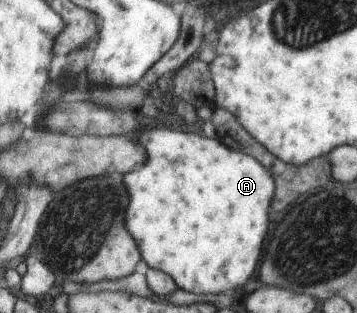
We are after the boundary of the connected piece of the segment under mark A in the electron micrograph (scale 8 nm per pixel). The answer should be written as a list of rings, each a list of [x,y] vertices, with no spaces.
[[[166,127],[156,128],[152,130],[144,130],[139,137],[139,144],[147,150],[149,158],[145,164],[141,164],[141,168],[125,174],[123,182],[129,190],[129,212],[124,212],[125,218],[129,214],[129,220],[124,220],[125,228],[127,232],[133,236],[133,240],[137,242],[137,248],[139,248],[139,254],[141,258],[146,262],[149,268],[153,270],[160,270],[165,272],[167,276],[175,281],[178,288],[186,290],[187,292],[193,292],[193,294],[221,294],[221,292],[227,293],[227,290],[234,291],[236,288],[240,288],[251,280],[251,276],[255,274],[257,270],[257,264],[261,260],[261,252],[263,252],[263,242],[265,242],[265,236],[269,232],[269,208],[271,208],[271,202],[273,202],[273,196],[275,196],[276,188],[276,176],[271,176],[271,173],[261,162],[257,162],[253,156],[247,156],[247,154],[241,154],[239,150],[229,148],[225,146],[218,138],[207,138],[203,134],[195,134],[195,132],[183,132],[183,130],[170,130]]]

